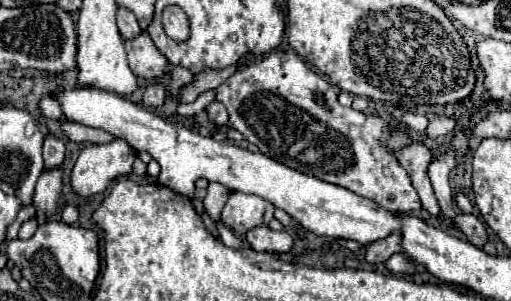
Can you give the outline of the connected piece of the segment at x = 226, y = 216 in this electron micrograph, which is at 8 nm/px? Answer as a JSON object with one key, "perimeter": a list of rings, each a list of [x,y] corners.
{"perimeter":[[[231,192],[229,200],[221,212],[221,220],[227,228],[237,234],[247,234],[257,226],[267,226],[273,220],[273,204],[243,192]]]}

